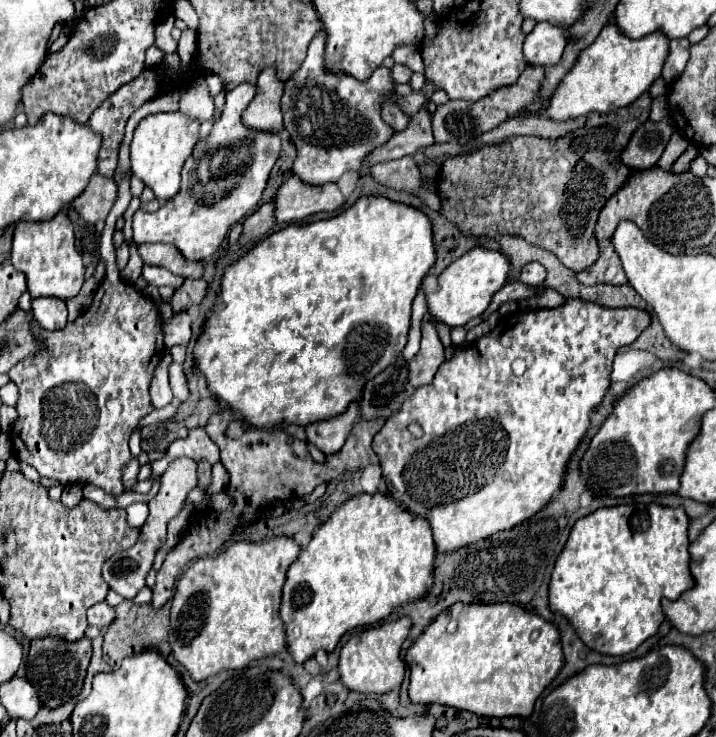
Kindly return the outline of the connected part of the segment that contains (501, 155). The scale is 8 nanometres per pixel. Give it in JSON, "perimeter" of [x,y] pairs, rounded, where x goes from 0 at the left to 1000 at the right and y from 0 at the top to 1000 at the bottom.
{"perimeter":[[[899,125],[891,136],[860,152],[821,155],[821,163],[813,174],[793,179],[785,187],[760,190],[746,185],[723,185],[707,190],[698,198],[676,201],[670,204],[670,212],[679,214],[670,214],[668,233],[676,233],[676,239],[682,239],[684,233],[690,242],[637,242],[637,212],[626,214],[617,223],[612,239],[617,290],[654,320],[682,320],[682,323],[693,323],[701,318],[729,320],[735,328],[774,342],[782,350],[782,355],[788,355],[796,366],[802,369],[818,366],[835,353],[838,345],[835,326],[830,318],[832,293],[844,280],[844,271],[849,271],[849,266],[855,266],[860,255],[872,250],[872,242],[877,242],[880,236],[880,228],[872,228],[863,217],[866,206],[877,195],[883,179],[894,168],[899,168],[905,157],[908,157],[908,130],[905,125]]]}

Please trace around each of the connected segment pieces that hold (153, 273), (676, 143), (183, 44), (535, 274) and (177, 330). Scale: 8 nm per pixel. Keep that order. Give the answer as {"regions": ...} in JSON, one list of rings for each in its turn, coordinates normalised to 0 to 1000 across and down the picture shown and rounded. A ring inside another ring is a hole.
{"regions":[[[[201,361],[201,364],[198,364],[198,377],[201,377],[207,385],[218,388],[218,391],[223,391],[223,388],[240,388],[243,393],[251,391],[251,385],[254,385],[254,380],[257,380],[257,377],[240,374],[240,372],[237,372],[235,366],[229,366],[229,364],[212,364],[212,361]]],[[[944,185],[944,187],[939,187],[936,193],[933,193],[933,204],[925,209],[925,214],[922,214],[922,225],[927,228],[927,231],[936,231],[939,228],[939,223],[950,214],[950,209],[958,204],[958,198],[961,198],[961,187],[955,187],[955,185]]],[[[265,38],[254,41],[254,49],[251,49],[251,54],[249,54],[249,68],[251,68],[251,76],[254,76],[254,81],[257,81],[260,87],[263,87],[263,81],[268,81],[268,68],[271,68],[271,62],[274,62],[274,43],[265,41]]],[[[751,355],[735,358],[735,361],[729,364],[729,369],[726,369],[726,383],[732,383],[735,388],[757,388],[760,377],[763,377],[763,366],[760,366],[760,361],[751,358]]],[[[263,423],[243,426],[240,434],[235,434],[229,440],[232,475],[237,475],[237,469],[243,469],[243,467],[260,469],[263,461],[265,461],[265,429],[263,429]]]]}

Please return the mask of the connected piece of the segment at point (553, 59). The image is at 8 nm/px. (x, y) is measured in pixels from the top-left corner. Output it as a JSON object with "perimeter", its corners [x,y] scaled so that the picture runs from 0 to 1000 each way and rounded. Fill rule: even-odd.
{"perimeter":[[[749,33],[732,54],[732,81],[740,90],[774,90],[791,62],[791,43],[771,33]]]}

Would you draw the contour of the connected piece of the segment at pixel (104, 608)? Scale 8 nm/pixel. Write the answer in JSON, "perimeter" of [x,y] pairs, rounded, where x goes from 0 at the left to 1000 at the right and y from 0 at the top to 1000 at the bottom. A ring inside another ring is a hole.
{"perimeter":[[[137,817],[123,828],[123,847],[131,852],[140,852],[140,855],[154,849],[159,839],[162,839],[162,830],[148,817]]]}

